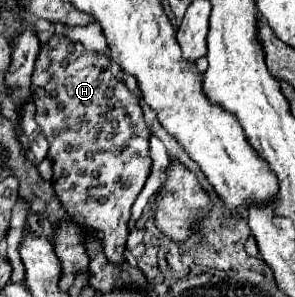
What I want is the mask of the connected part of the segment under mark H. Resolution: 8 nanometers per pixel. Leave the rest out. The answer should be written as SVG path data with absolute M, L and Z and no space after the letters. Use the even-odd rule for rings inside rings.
M57 33L41 47L37 55L35 71L31 77L31 93L37 107L35 121L49 141L47 159L53 165L55 195L61 199L61 205L71 217L83 221L89 229L103 235L103 249L111 263L125 263L121 253L127 241L129 211L151 171L151 133L145 125L137 97L125 87L123 81L111 73L111 61L105 55L87 51L81 43Z

